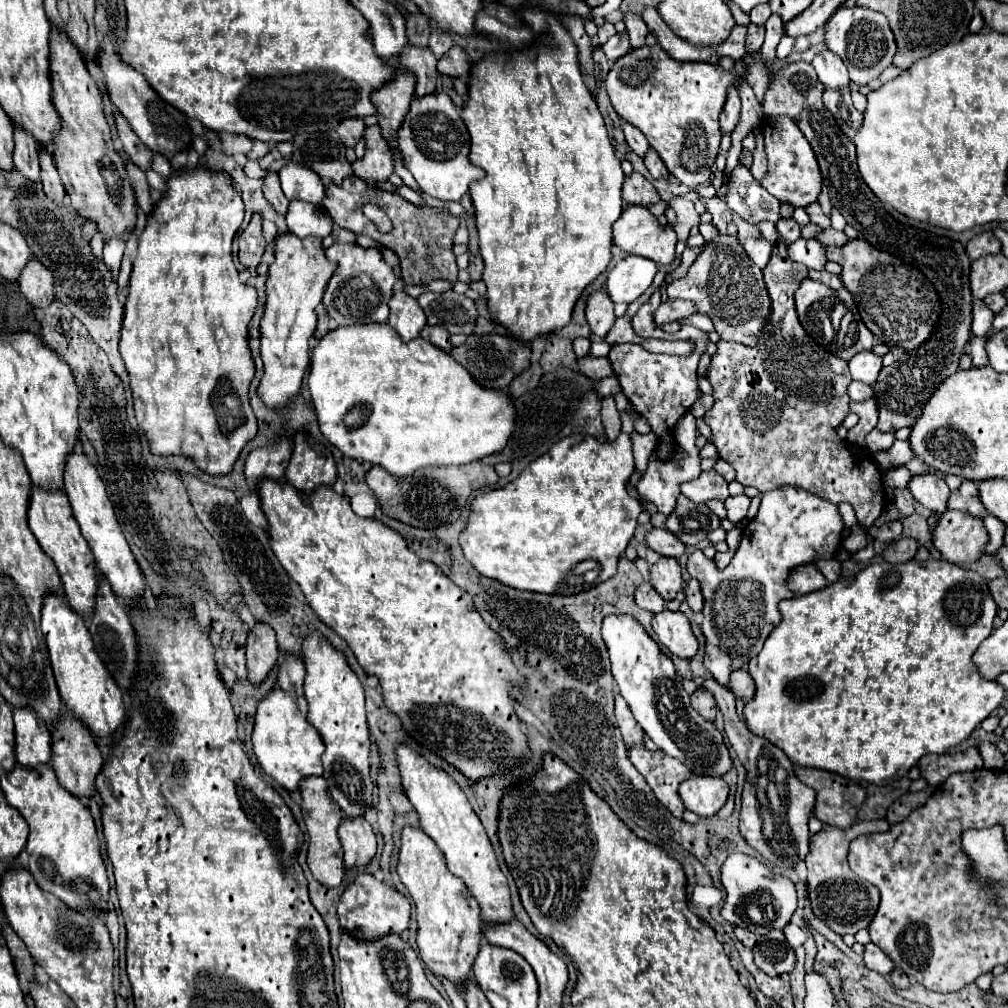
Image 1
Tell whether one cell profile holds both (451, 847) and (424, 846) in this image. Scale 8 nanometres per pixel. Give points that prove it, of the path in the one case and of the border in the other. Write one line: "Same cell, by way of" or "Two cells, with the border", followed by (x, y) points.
Two cells, with the border (421, 829), (434, 840), (438, 849), (444, 853), (448, 871), (451, 871), (452, 875), (460, 878), (461, 882), (464, 882), (469, 894), (473, 898)

